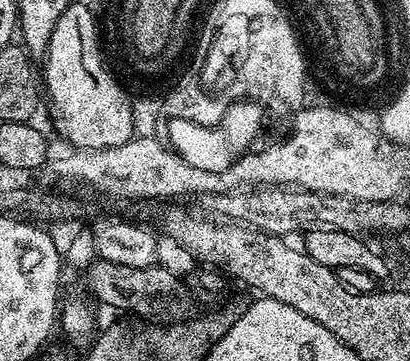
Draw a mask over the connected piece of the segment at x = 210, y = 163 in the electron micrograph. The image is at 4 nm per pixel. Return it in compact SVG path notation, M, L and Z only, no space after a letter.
M235 100L225 108L219 122L211 127L184 118L174 118L165 122L164 129L169 146L190 162L190 165L207 172L222 172L254 145L252 143L262 127L264 118L266 113L259 103L252 100Z

